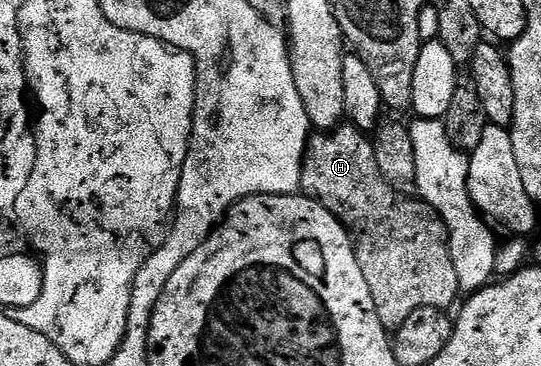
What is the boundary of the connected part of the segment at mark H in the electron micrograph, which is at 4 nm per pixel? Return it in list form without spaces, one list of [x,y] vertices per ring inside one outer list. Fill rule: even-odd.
[[[341,124],[332,130],[313,133],[304,149],[300,188],[307,197],[322,203],[349,231],[358,235],[360,266],[375,296],[376,311],[388,331],[395,332],[406,316],[410,316],[410,312],[418,312],[418,308],[429,306],[442,310],[451,307],[456,297],[461,297],[456,261],[448,249],[443,225],[423,201],[399,194],[385,180],[378,166],[373,139],[365,131],[351,124]]]

